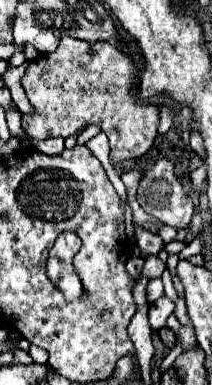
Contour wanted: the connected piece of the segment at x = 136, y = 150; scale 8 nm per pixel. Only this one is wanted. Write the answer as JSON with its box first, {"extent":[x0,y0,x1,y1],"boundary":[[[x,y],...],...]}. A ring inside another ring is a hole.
{"extent":[20,37,158,163],"boundary":[[[62,37],[58,49],[48,55],[40,55],[30,61],[24,77],[20,79],[26,89],[28,101],[32,105],[32,113],[22,115],[22,129],[32,139],[50,139],[50,137],[70,137],[80,133],[90,125],[98,125],[110,141],[110,159],[114,163],[142,157],[154,143],[158,133],[158,107],[142,103],[134,97],[136,93],[136,69],[130,57],[118,51],[114,45],[106,41],[78,41],[74,37]]]}

